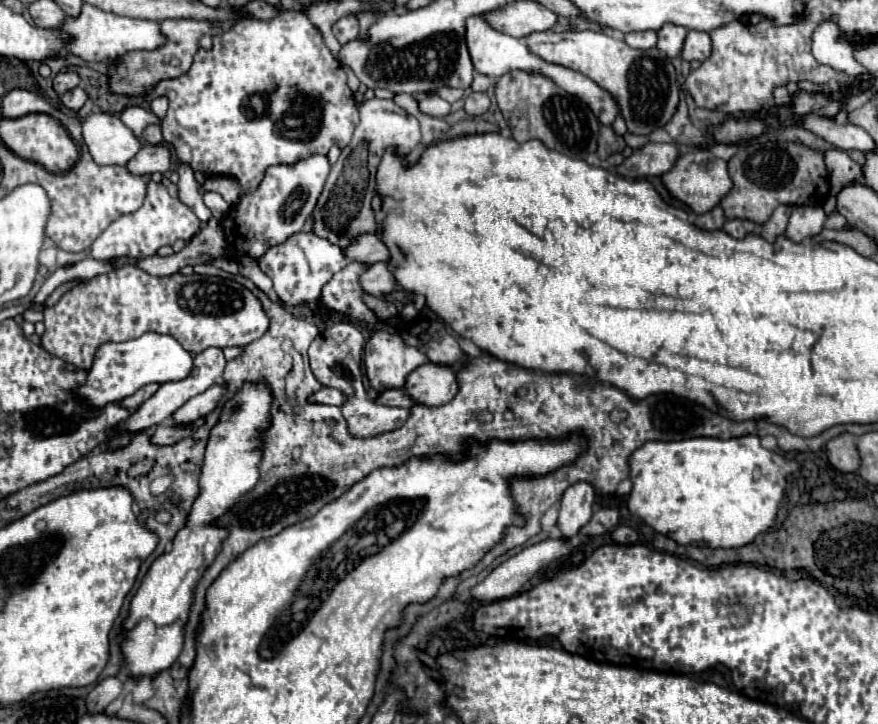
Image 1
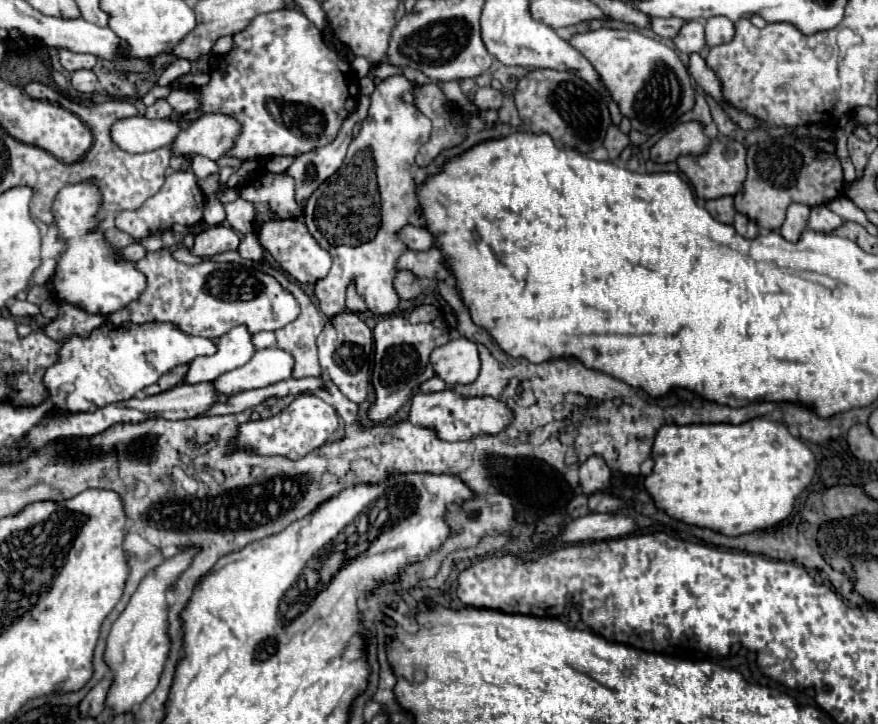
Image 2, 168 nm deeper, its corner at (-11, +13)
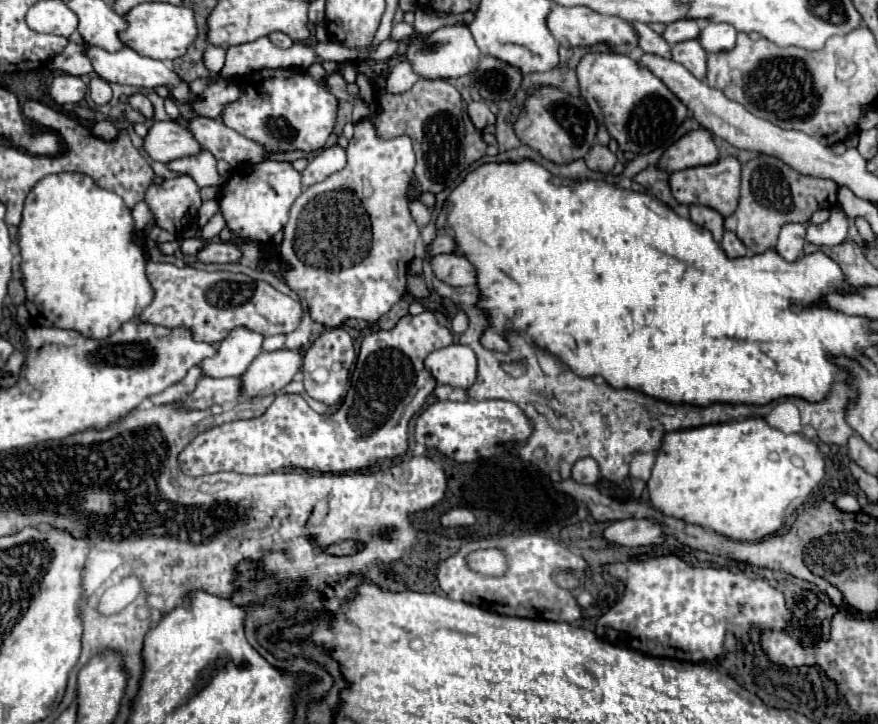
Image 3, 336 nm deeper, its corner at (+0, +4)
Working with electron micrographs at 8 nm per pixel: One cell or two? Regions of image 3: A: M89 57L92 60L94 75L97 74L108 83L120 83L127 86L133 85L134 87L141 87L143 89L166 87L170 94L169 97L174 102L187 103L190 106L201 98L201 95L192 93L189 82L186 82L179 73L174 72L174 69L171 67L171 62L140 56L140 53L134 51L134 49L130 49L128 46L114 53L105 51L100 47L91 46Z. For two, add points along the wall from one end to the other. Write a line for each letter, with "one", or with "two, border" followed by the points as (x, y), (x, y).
A: one

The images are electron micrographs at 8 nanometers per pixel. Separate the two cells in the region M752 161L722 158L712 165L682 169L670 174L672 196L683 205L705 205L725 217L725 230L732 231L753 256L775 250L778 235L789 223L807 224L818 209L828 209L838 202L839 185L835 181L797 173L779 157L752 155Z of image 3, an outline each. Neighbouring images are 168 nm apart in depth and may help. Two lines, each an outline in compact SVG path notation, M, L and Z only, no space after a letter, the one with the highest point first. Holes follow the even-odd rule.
M724 154L718 162L713 162L712 165L675 171L670 174L669 179L672 196L683 205L705 205L705 207L718 211L722 217L728 217L734 213L739 202L742 166L742 160L738 161L734 157L726 157Z
M752 155L752 161L744 161L741 167L739 202L732 215L725 217L725 230L732 231L753 256L775 250L778 235L789 223L807 224L818 209L828 209L838 202L839 185L835 181L810 177L797 173L779 157Z

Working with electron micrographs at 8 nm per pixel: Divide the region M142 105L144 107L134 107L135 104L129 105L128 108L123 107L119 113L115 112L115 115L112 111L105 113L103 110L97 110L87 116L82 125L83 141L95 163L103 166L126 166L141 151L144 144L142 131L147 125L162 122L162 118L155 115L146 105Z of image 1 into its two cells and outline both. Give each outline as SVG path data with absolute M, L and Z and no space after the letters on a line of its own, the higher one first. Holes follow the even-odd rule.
M132 104L128 108L123 107L119 111L120 119L124 125L131 129L132 133L135 133L139 138L141 138L142 131L147 125L161 124L162 122L162 118L155 115L146 105L142 105L144 107L134 107L135 104Z
M97 110L82 125L83 141L95 163L103 166L126 166L143 148L143 140L120 119L119 113Z

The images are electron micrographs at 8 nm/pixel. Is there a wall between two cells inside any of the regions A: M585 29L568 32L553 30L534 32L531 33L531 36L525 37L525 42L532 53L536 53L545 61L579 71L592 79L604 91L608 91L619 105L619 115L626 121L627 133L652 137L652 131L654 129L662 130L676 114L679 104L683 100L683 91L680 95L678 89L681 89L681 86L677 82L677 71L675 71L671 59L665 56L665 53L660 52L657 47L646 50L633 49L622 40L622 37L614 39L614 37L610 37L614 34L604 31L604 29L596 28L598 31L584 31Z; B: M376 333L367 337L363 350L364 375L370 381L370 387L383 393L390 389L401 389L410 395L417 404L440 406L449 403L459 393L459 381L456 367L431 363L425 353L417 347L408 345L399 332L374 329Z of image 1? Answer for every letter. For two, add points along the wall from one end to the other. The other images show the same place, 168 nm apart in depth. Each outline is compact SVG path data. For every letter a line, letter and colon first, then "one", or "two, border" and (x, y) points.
A: one
B: two, border (429, 362), (420, 364), (406, 378), (403, 389)

